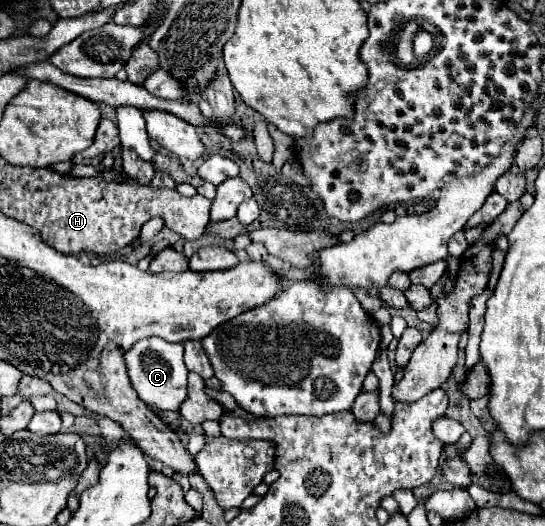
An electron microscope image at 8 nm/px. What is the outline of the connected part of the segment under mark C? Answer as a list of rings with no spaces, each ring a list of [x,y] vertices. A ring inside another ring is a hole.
[[[162,337],[140,339],[128,351],[124,351],[130,383],[146,405],[176,411],[180,403],[186,399],[186,367],[182,355],[184,355],[182,343],[170,343],[164,341]]]

